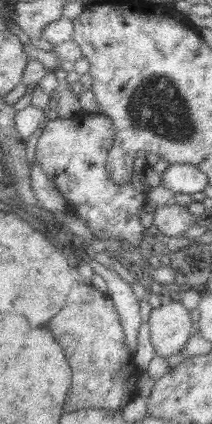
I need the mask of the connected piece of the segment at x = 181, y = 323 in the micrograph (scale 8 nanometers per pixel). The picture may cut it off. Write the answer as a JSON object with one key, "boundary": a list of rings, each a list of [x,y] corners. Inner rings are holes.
{"boundary":[[[176,298],[152,309],[148,323],[156,355],[167,359],[180,353],[196,326],[189,312]]]}

